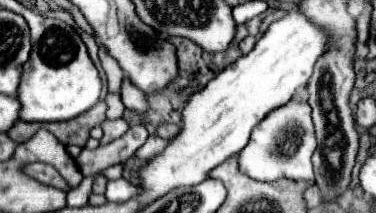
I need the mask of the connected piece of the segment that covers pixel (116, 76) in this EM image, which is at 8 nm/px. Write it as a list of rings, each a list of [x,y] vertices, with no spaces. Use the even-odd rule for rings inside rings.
[[[98,44],[98,56],[102,62],[102,68],[106,70],[108,76],[108,90],[112,92],[120,92],[120,84],[122,84],[122,70],[118,66],[118,62],[102,48],[102,44]]]

